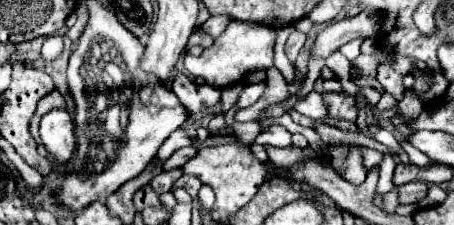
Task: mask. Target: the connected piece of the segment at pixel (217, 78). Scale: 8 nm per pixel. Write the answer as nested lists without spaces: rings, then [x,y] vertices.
[[[232,19],[226,31],[220,37],[216,37],[214,43],[202,51],[202,55],[186,55],[184,67],[194,79],[202,79],[204,83],[216,89],[224,89],[240,83],[254,71],[268,71],[270,67],[274,67],[274,43],[276,31],[272,27]]]

